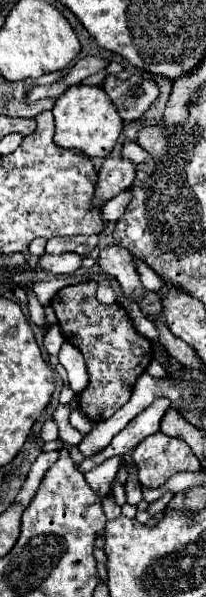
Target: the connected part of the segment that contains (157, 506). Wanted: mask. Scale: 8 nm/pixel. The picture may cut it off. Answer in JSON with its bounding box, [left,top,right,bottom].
[149,491,173,515]

